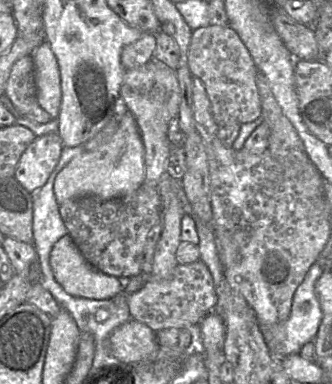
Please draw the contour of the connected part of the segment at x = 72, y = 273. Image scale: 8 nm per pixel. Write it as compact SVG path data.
M69 234L54 244L50 266L56 281L75 297L103 300L123 290L117 277L97 270L84 258Z

